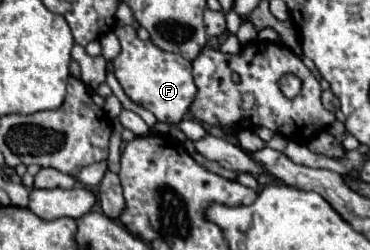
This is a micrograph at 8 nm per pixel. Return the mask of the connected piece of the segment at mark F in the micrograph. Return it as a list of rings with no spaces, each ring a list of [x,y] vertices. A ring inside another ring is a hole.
[[[116,27],[116,37],[120,39],[122,51],[114,59],[114,75],[122,85],[124,93],[144,109],[156,115],[158,123],[180,123],[190,111],[190,105],[196,97],[196,85],[192,79],[192,63],[182,59],[182,55],[162,51],[152,41],[138,39],[134,27]]]

